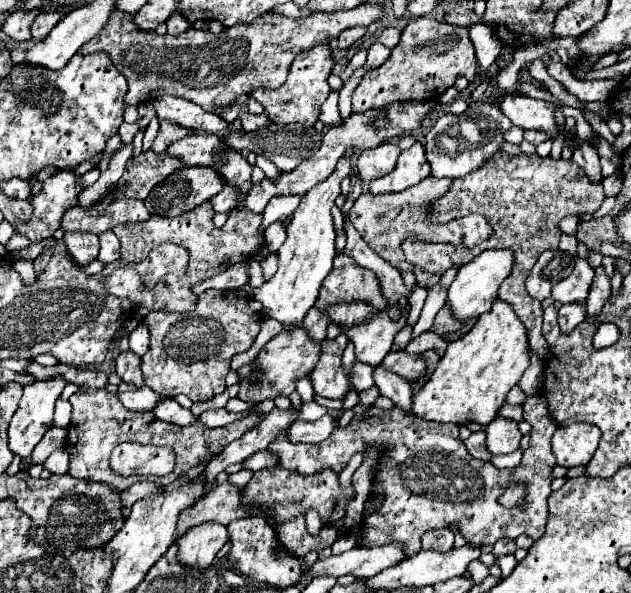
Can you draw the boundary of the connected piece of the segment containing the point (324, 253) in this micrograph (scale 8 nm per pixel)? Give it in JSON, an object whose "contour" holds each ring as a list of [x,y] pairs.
{"contour":[[[346,151],[346,155],[338,161],[332,175],[326,181],[314,185],[302,197],[300,205],[292,213],[292,221],[288,225],[288,237],[282,243],[282,247],[278,249],[280,265],[278,265],[276,275],[272,279],[268,279],[264,285],[260,285],[258,289],[254,289],[254,297],[260,303],[264,303],[262,313],[278,319],[280,323],[286,325],[286,329],[302,325],[306,311],[314,305],[314,301],[318,297],[322,281],[332,271],[332,259],[336,255],[336,247],[334,247],[336,231],[332,225],[330,209],[332,209],[336,197],[340,195],[342,179],[352,175],[352,161],[356,157],[358,157],[358,151]]]}

